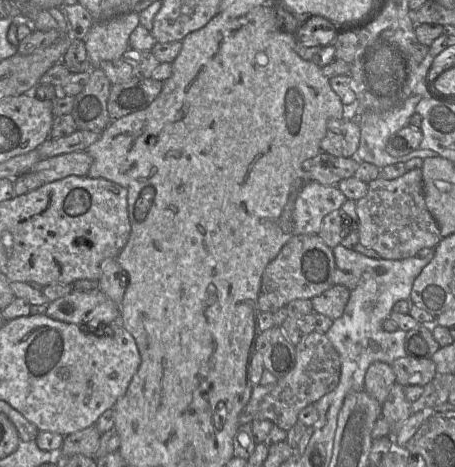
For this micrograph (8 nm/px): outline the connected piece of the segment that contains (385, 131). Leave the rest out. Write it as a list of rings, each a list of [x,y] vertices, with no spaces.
[[[412,95],[388,112],[362,112],[359,115],[360,142],[355,158],[359,162],[368,162],[381,169],[399,162],[405,163],[413,158],[425,159],[439,156],[438,153],[429,149],[416,149],[402,156],[391,156],[385,149],[388,139],[401,128],[408,126],[409,118],[416,113],[416,105],[421,98],[420,95]]]

